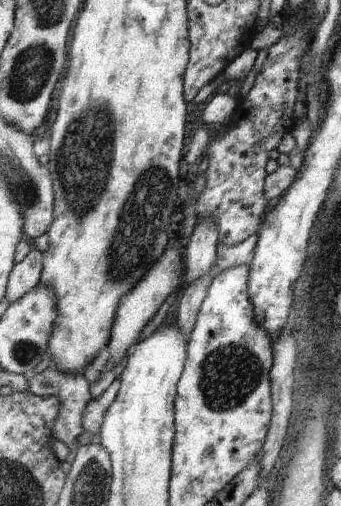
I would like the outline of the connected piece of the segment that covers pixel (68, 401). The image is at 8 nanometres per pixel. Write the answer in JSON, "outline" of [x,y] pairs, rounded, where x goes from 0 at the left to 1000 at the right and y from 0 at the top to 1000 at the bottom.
{"outline":[[[147,719],[126,735],[91,737],[79,743],[82,771],[120,787],[141,783],[167,785],[173,806],[161,838],[152,846],[152,864],[167,866],[202,883],[223,887],[220,870],[246,850],[240,844],[240,822],[255,796],[273,789],[261,777],[264,755],[238,737],[182,737],[161,721]]]}

